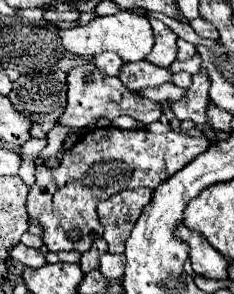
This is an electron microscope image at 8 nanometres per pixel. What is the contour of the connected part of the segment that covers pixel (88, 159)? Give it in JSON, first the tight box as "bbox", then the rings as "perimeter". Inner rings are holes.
{"bbox":[27,127,209,253],"perimeter":[[[95,127],[91,131],[85,131],[85,135],[69,151],[65,151],[59,169],[49,171],[47,167],[37,165],[37,181],[31,187],[27,199],[29,217],[43,225],[43,243],[51,251],[75,249],[79,253],[85,253],[89,245],[103,235],[104,228],[97,217],[99,201],[105,201],[123,189],[155,189],[159,183],[191,163],[197,155],[205,153],[207,147],[209,141],[205,137],[187,137],[173,131],[155,135],[147,129],[123,131],[115,127]],[[71,229],[81,229],[81,247],[73,247],[73,241],[67,239],[67,233]]]}

